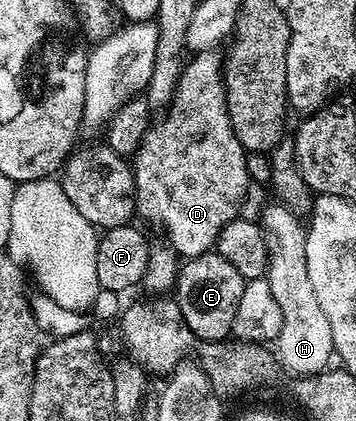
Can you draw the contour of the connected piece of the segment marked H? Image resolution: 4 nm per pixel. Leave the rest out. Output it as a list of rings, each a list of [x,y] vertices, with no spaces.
[[[274,204],[275,206],[267,206],[263,210],[263,218],[261,217],[261,229],[263,231],[263,240],[267,244],[267,273],[265,275],[269,284],[269,289],[273,292],[273,298],[277,300],[277,305],[281,308],[281,316],[284,320],[281,322],[281,332],[277,339],[277,357],[280,367],[284,371],[287,370],[291,373],[291,376],[306,376],[308,374],[321,374],[324,370],[328,369],[332,365],[333,355],[335,354],[335,345],[333,344],[333,331],[329,328],[329,320],[325,317],[325,312],[321,309],[320,302],[317,301],[317,295],[313,293],[313,284],[309,284],[309,268],[305,264],[305,240],[307,239],[306,225],[301,221],[300,215],[292,211],[289,207],[282,204]]]

